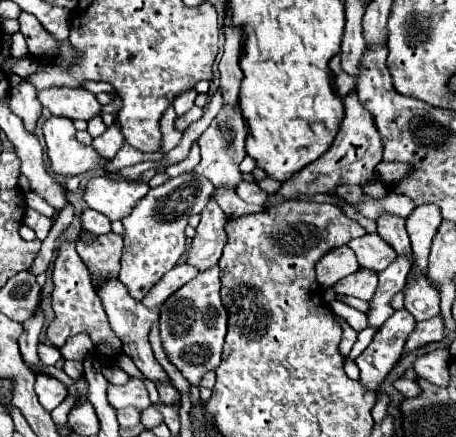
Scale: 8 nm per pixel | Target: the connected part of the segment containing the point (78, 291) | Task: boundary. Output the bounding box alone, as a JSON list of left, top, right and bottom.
[47,242,123,354]

